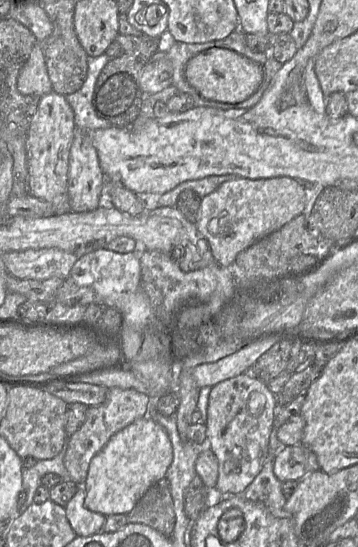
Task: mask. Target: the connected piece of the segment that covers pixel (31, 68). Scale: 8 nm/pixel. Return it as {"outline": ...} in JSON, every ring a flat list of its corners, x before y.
{"outline":[[36,43,20,70,17,89,23,95,42,97,52,91,41,45]]}

